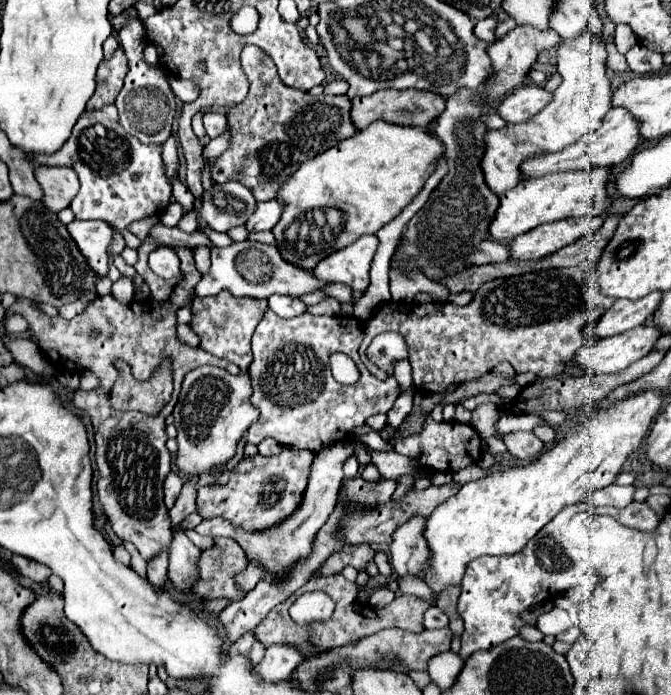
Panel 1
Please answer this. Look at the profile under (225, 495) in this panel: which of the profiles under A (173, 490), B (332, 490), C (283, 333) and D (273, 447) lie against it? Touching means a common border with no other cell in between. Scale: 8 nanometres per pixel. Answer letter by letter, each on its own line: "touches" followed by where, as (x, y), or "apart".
A: apart
B: touches (272, 524)
C: touches (299, 448)
D: touches (271, 455)

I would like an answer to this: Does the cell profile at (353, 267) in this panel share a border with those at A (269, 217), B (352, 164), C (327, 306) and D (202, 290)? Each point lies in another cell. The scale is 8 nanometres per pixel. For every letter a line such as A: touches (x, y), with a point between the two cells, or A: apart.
A: apart
B: touches (342, 248)
C: apart
D: touches (319, 277)

